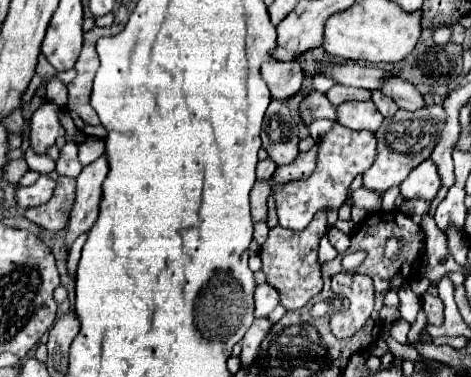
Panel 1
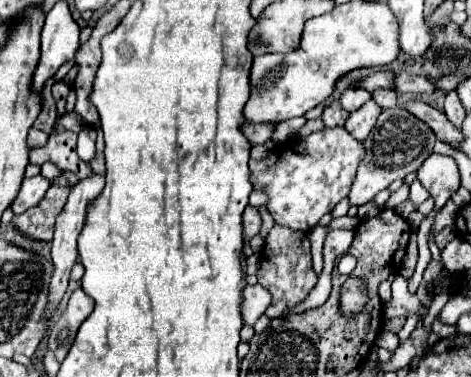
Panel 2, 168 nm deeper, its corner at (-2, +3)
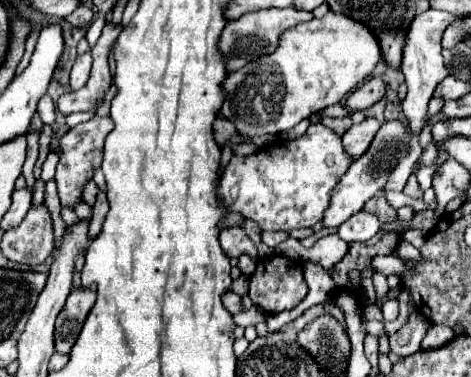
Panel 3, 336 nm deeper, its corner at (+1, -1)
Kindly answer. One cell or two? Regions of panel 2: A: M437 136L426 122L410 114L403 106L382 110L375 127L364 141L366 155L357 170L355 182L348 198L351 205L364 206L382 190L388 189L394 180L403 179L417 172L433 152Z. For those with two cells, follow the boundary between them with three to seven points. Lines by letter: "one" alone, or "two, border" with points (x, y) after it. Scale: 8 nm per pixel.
A: one

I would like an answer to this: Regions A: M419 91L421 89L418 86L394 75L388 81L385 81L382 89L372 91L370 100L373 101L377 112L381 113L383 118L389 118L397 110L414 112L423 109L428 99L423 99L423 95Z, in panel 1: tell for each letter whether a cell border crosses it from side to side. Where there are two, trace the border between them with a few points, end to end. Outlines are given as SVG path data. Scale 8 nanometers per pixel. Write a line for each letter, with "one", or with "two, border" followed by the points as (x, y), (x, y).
A: two, border (379, 90), (386, 94), (398, 109)

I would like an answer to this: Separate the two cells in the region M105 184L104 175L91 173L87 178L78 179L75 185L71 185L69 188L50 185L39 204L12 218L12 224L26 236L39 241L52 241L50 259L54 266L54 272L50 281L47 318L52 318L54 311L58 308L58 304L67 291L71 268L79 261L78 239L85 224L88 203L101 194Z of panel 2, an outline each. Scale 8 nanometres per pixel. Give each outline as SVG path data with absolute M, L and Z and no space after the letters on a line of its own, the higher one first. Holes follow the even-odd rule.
M91 173L87 178L78 179L75 185L70 186L70 194L65 203L65 207L60 212L55 223L55 231L52 238L51 260L54 266L53 276L50 281L49 297L47 303L46 317L52 318L54 311L67 291L67 285L70 281L70 272L74 264L79 261L78 239L85 224L88 203L101 194L106 184L104 175Z
M50 185L43 200L22 214L13 216L12 224L30 238L52 241L57 217L65 207L69 194L70 187Z

